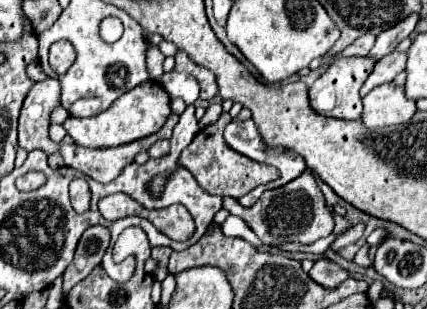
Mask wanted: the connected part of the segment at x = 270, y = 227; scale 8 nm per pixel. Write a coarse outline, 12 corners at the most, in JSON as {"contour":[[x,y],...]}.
{"contour":[[313,172],[243,208],[263,244],[313,244],[333,232]]}

